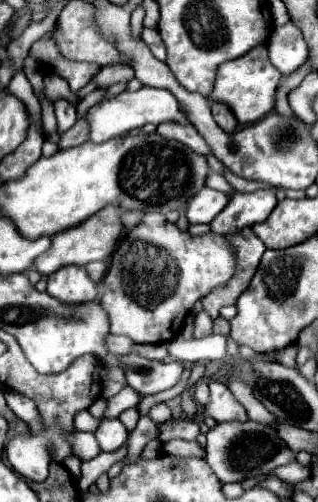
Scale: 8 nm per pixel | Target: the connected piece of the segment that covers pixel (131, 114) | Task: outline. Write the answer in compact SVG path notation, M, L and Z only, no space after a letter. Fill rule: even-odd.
M142 86L136 92L122 92L112 100L102 100L100 104L92 106L86 114L88 126L90 126L90 140L92 142L106 142L110 138L116 138L120 134L126 134L130 130L142 128L144 124L160 124L160 122L178 122L178 124L188 124L186 112L180 108L178 100L170 90L164 88L152 88L152 86Z

